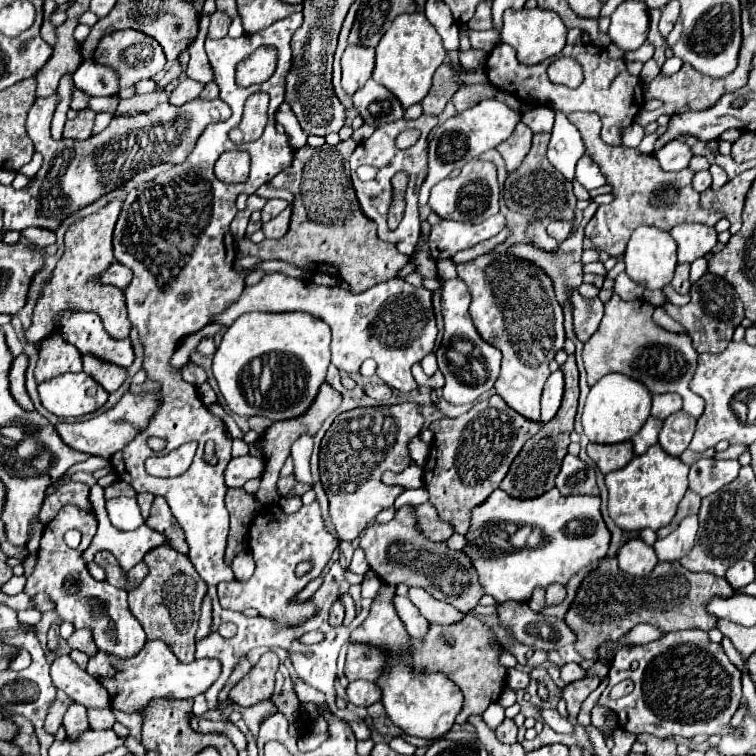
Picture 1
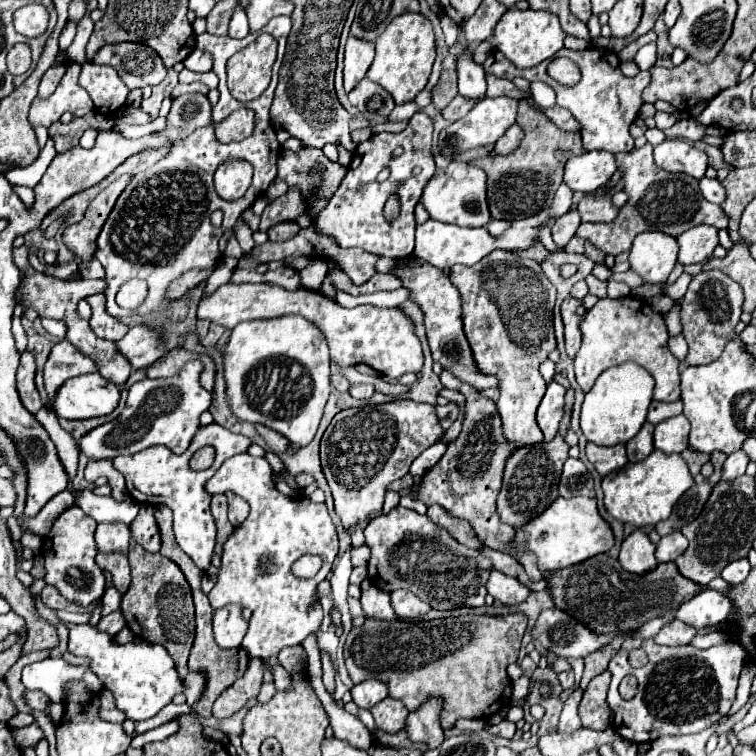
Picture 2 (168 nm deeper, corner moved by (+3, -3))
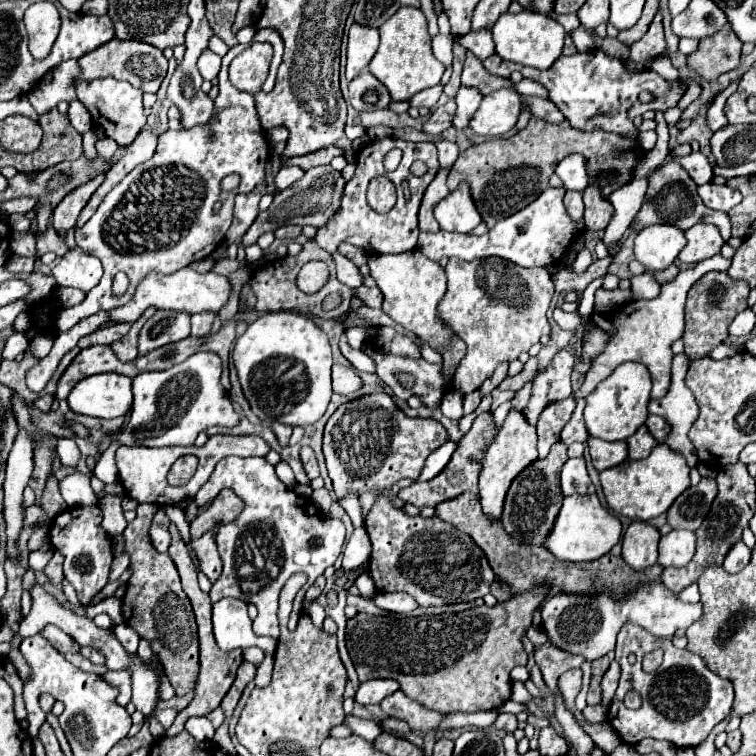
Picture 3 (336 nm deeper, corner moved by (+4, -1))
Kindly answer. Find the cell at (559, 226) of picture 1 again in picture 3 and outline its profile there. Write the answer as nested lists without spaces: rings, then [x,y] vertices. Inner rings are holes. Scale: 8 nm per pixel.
[[[567,191],[563,203],[565,203],[565,209],[567,209],[573,223],[583,219],[583,199],[581,199],[579,191]]]

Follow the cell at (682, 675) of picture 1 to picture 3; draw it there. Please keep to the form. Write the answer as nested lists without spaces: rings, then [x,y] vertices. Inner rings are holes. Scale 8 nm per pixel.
[[[627,623],[617,637],[615,653],[617,653],[615,661],[621,665],[621,679],[607,719],[623,743],[635,745],[645,737],[653,737],[653,739],[665,739],[675,747],[695,747],[731,711],[733,683],[725,681],[723,677],[717,677],[717,673],[713,673],[705,665],[705,661],[695,653],[689,653],[687,649],[675,649],[671,639],[655,639],[653,635],[645,633],[641,627]],[[657,647],[665,651],[665,659],[655,673],[645,673],[641,669],[641,659],[645,653]],[[629,653],[637,655],[635,665],[627,661]],[[629,689],[637,691],[643,699],[643,705],[639,709],[625,709],[623,699]]]

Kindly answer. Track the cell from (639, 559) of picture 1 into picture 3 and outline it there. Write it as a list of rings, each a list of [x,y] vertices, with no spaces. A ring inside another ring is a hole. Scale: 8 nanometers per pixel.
[[[633,521],[623,535],[623,559],[635,571],[645,571],[657,563],[659,531],[649,523]]]

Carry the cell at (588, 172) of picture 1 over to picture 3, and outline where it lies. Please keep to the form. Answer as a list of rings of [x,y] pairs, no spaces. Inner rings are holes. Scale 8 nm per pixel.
[[[569,155],[565,157],[555,173],[561,177],[565,189],[575,189],[575,191],[583,191],[589,181],[591,181],[591,171],[589,171],[589,165],[587,165],[587,159],[581,157],[581,155]]]

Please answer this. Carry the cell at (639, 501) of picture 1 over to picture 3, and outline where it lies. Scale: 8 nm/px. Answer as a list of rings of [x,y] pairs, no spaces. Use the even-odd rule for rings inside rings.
[[[657,445],[649,457],[641,461],[625,461],[617,467],[605,469],[599,473],[599,479],[607,505],[617,515],[649,521],[665,513],[671,507],[671,503],[689,487],[689,465],[685,465],[685,457],[673,453],[669,445]]]

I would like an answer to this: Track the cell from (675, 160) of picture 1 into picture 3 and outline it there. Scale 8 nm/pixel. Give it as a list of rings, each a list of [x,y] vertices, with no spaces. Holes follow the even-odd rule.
[[[693,151],[691,155],[685,155],[685,157],[673,157],[673,161],[679,163],[679,165],[683,165],[685,171],[691,175],[691,179],[697,185],[709,183],[711,177],[713,177],[711,163],[709,163],[709,159],[701,151]]]

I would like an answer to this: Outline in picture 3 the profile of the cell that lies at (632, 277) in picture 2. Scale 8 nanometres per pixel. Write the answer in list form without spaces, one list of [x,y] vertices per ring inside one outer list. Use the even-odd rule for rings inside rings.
[[[645,271],[641,275],[631,277],[631,291],[633,291],[633,299],[653,299],[661,293],[661,285],[653,277],[653,273]]]

